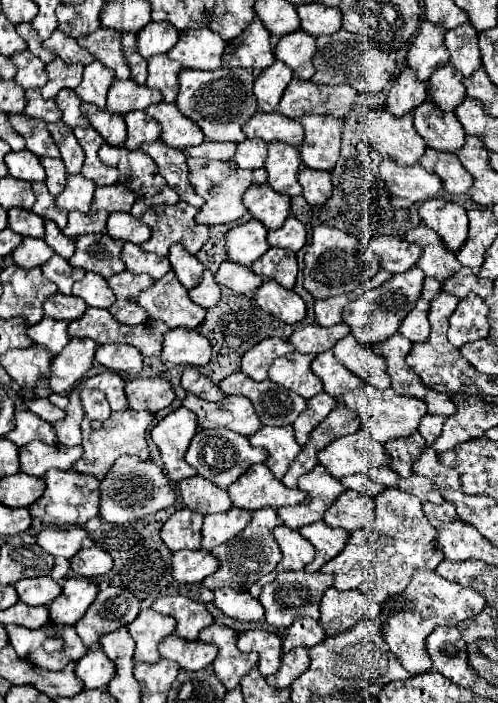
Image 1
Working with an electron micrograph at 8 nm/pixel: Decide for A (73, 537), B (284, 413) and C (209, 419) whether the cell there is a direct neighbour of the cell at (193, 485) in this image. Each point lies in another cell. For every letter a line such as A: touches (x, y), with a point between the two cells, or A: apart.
A: apart
B: apart
C: apart

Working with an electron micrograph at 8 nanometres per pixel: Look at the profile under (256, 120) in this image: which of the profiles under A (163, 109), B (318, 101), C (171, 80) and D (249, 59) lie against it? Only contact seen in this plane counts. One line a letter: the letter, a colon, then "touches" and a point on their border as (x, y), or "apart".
A: apart
B: touches (286, 116)
C: apart
D: apart

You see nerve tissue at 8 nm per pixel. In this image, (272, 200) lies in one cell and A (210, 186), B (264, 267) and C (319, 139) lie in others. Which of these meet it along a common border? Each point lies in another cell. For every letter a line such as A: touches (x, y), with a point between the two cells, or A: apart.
A: touches (245, 192)
B: apart
C: apart

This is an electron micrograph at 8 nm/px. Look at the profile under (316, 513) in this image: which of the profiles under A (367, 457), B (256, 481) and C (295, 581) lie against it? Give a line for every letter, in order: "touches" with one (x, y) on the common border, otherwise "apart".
A: touches (328, 471)
B: touches (298, 502)
C: apart

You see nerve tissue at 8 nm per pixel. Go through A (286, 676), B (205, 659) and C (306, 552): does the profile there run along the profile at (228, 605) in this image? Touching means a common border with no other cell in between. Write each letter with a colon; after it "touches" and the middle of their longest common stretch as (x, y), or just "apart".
A: apart
B: apart
C: touches (251, 595)

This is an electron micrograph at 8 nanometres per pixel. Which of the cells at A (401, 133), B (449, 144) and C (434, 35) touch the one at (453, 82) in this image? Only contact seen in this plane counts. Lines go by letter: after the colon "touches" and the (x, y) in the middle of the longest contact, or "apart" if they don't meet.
A: apart
B: touches (439, 107)
C: touches (435, 71)

